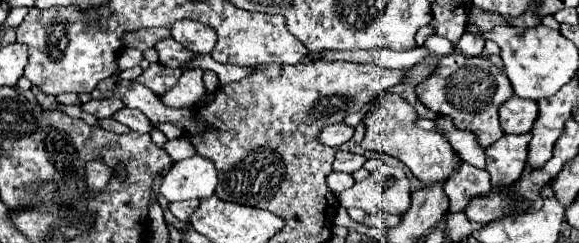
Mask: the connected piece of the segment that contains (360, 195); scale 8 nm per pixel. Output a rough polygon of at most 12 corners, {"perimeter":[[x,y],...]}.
{"perimeter":[[381,166],[341,192],[343,208],[401,216],[411,206],[403,170]]}

